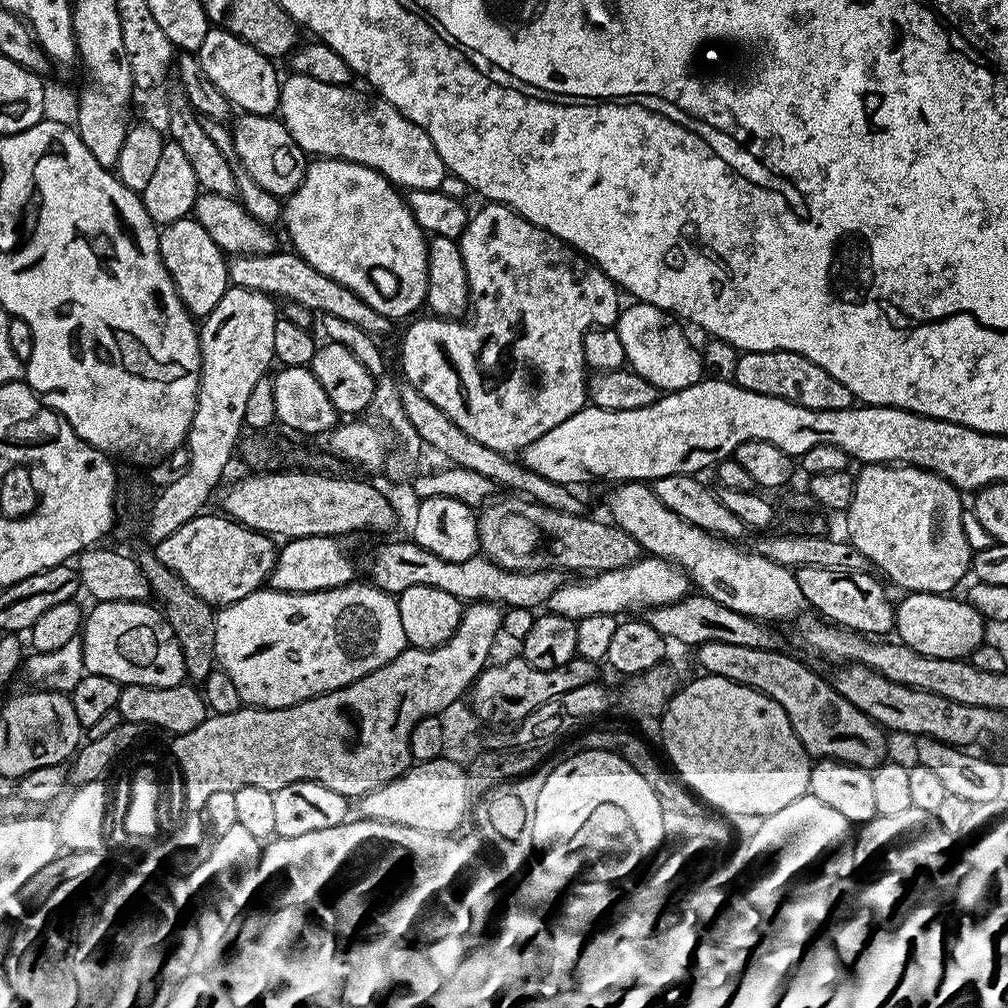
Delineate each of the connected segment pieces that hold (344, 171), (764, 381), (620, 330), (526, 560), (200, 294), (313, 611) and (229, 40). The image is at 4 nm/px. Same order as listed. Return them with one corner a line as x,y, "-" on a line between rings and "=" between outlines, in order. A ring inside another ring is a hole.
316,158
311,161
294,195
282,208
282,224
288,227
291,247
314,270
345,284
366,306
378,310
387,320
399,322
403,316
425,307
427,294
428,240
408,208
405,197
380,172
349,160
=
770,350
740,354
734,383
748,392
789,400
810,410
842,410
853,407
854,404
852,392
846,390
846,386
842,386
842,382
838,382
834,374
826,374
822,366
810,362
810,358
806,358
801,352
=
632,302
625,307
614,325
618,338
622,338
622,350
626,350
626,364
646,382
650,382
661,393
686,390
694,386
705,375
704,361
699,347
688,341
680,329
681,321
664,312
658,306
643,302
=
509,495
509,500
493,499
478,516
478,548
487,559
508,572
550,572
559,570
565,574
599,574
625,568
641,559
642,549
629,532
623,532
611,522
588,520
587,515
575,516
538,504
531,498
=
195,218
165,224
159,229
159,234
160,257
170,278
176,283
182,302
193,317
203,318
210,315
230,286
228,260
224,252
=
353,582
343,584
340,588
331,588
321,592
277,592
273,590
261,590
252,592
242,602
234,602
230,606
219,609
215,613
216,625
214,626
214,652
215,663
219,665
223,672
230,674
234,686
238,686
238,694
245,705
258,708
290,708
295,704
301,704
303,700
311,700
313,696
323,696
325,692
333,692
339,688
344,688
348,684
360,680
366,674
386,666
398,654
402,654
404,649
409,647
410,633
402,630
402,614
397,597
391,592
384,592
371,582
=
212,26
209,27
198,55
202,70
206,72
206,77
229,100
233,109
254,116
272,116
279,109
281,77
276,77
276,68
272,65
275,63
269,57
262,55
257,48
250,46
242,38
238,38
226,30

